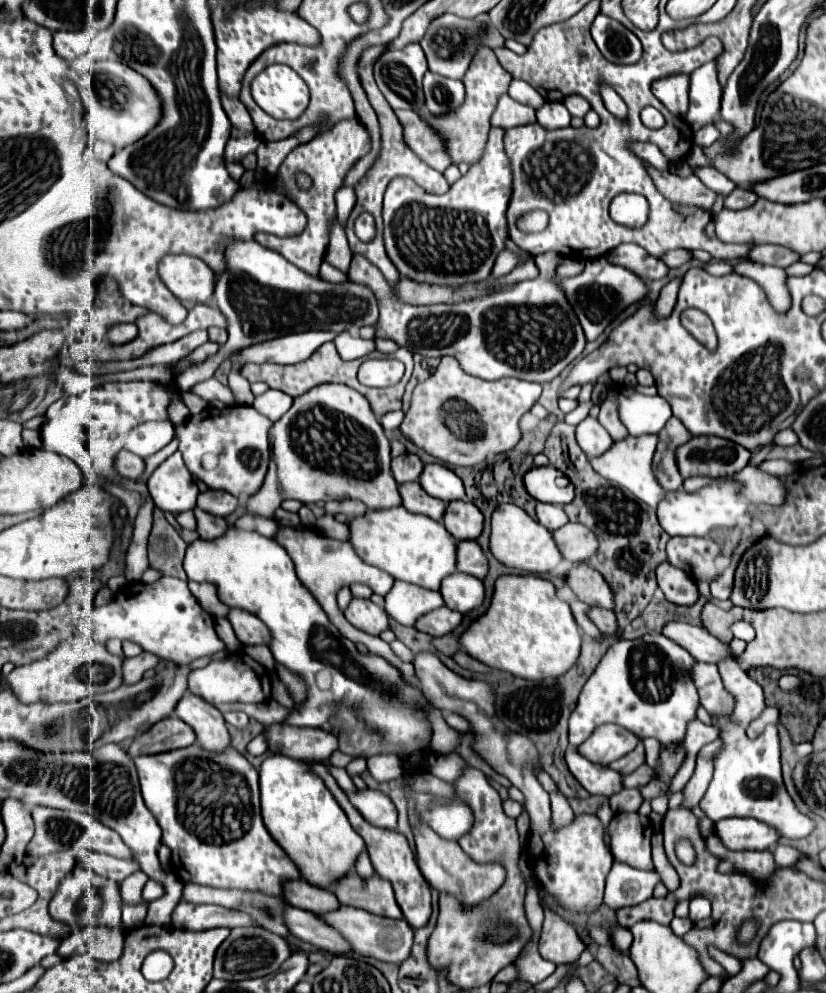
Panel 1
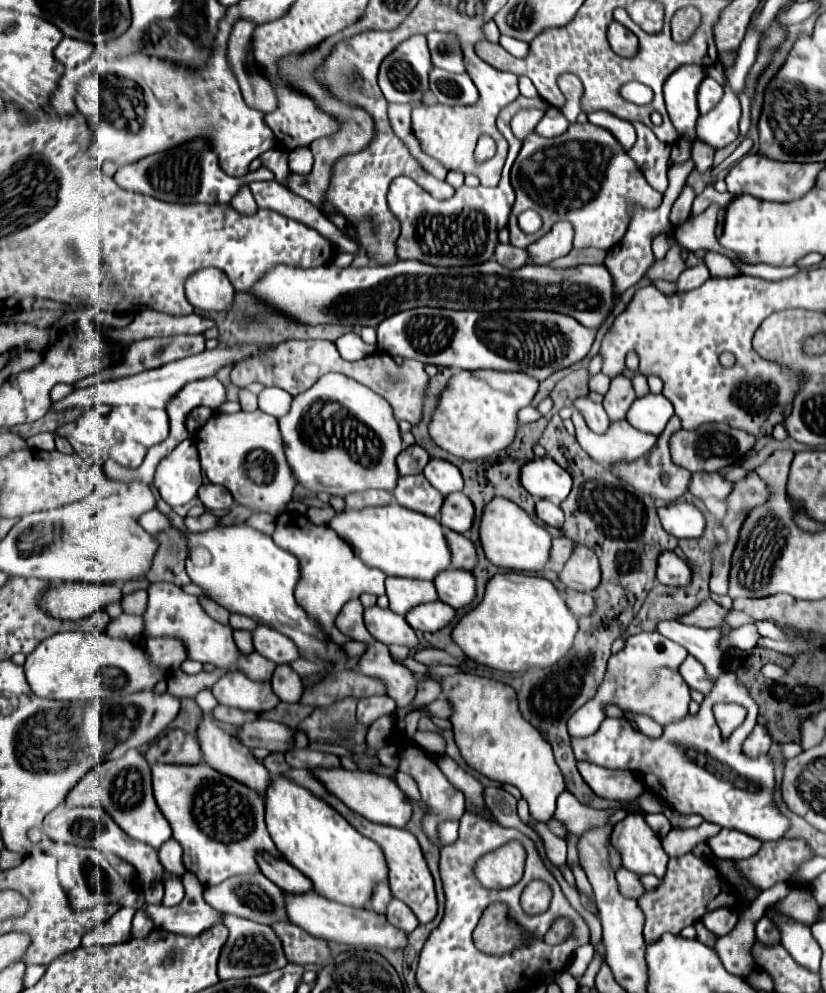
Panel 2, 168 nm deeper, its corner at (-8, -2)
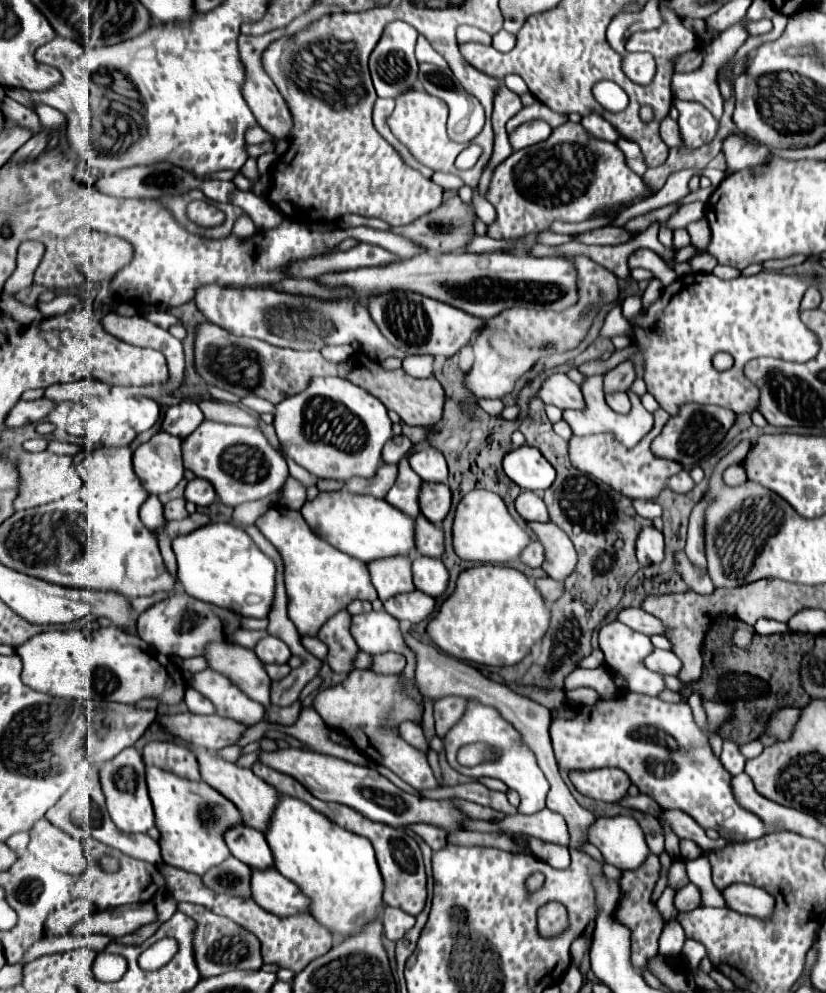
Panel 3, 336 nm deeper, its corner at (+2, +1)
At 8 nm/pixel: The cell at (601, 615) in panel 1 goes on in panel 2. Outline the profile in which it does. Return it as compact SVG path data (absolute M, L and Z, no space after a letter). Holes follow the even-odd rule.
M567 592L567 606L577 618L591 614L595 608L591 594L583 594L583 592Z

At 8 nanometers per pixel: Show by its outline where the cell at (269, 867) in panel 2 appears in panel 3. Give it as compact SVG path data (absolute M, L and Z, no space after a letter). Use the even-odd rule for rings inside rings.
M235 827L229 835L225 835L233 857L249 865L251 869L271 869L275 867L275 859L265 841L265 835L253 827Z

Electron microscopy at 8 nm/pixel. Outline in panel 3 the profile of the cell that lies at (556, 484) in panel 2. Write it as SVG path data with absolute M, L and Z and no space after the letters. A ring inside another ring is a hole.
M535 447L513 449L503 459L503 469L507 477L525 491L541 493L549 489L555 481L555 469Z

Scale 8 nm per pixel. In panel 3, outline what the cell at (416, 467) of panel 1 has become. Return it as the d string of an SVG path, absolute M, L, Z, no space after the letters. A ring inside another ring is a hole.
M399 435L399 437L393 437L385 447L383 447L383 461L389 463L389 465L399 465L399 461L409 455L413 443L405 437L405 435Z

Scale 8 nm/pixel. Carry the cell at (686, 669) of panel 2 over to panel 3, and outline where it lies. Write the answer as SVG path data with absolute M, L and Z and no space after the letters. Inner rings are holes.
M655 649L653 657L647 659L647 667L653 671L661 671L663 675L679 675L681 671L681 659L673 651Z

